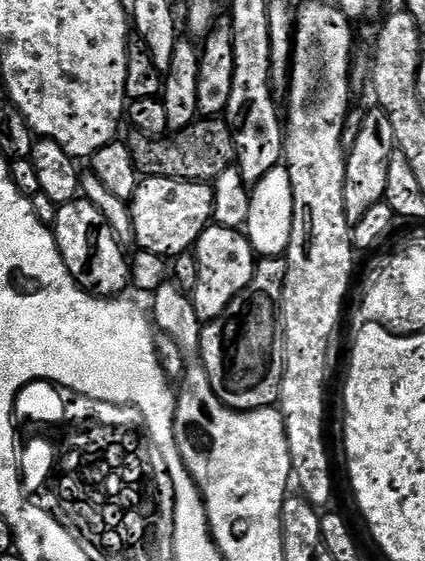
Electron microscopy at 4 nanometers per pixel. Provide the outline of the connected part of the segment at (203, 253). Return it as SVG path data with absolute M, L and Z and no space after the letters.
M212 224L199 237L193 247L193 253L199 261L197 288L189 296L199 321L203 324L220 318L229 308L229 304L245 288L249 288L249 280L253 280L253 272L257 255L242 229L223 227Z

